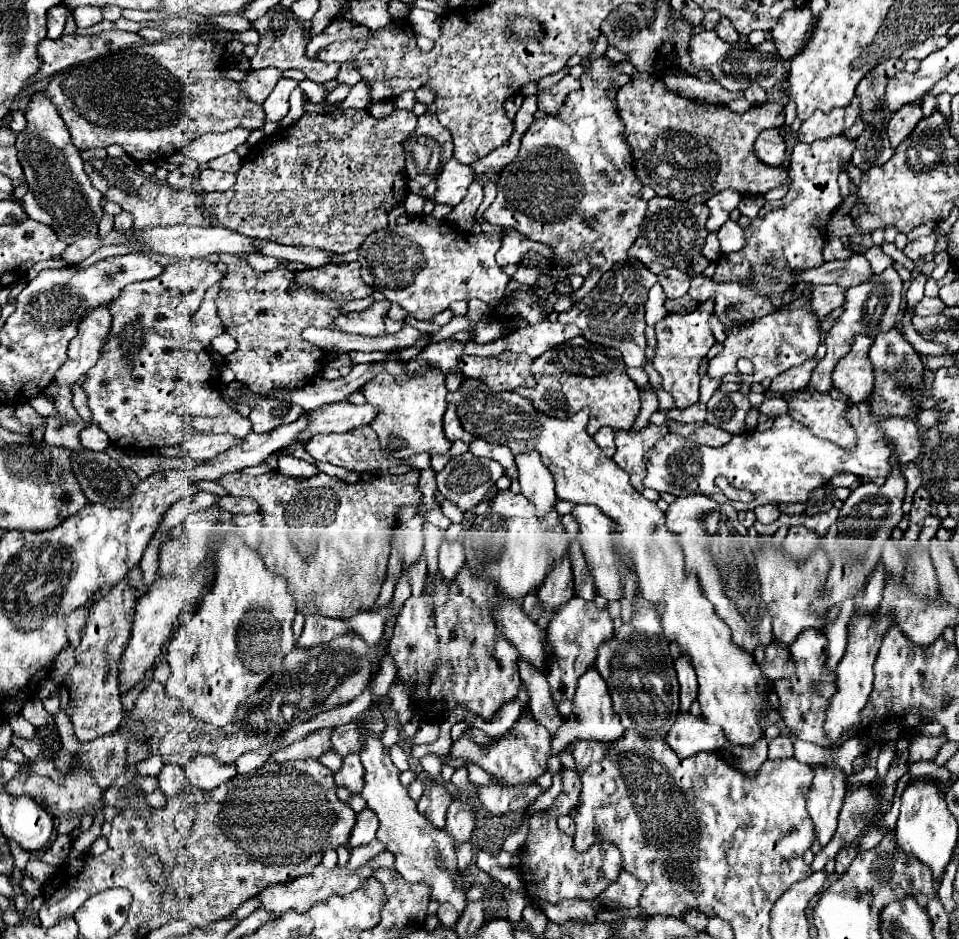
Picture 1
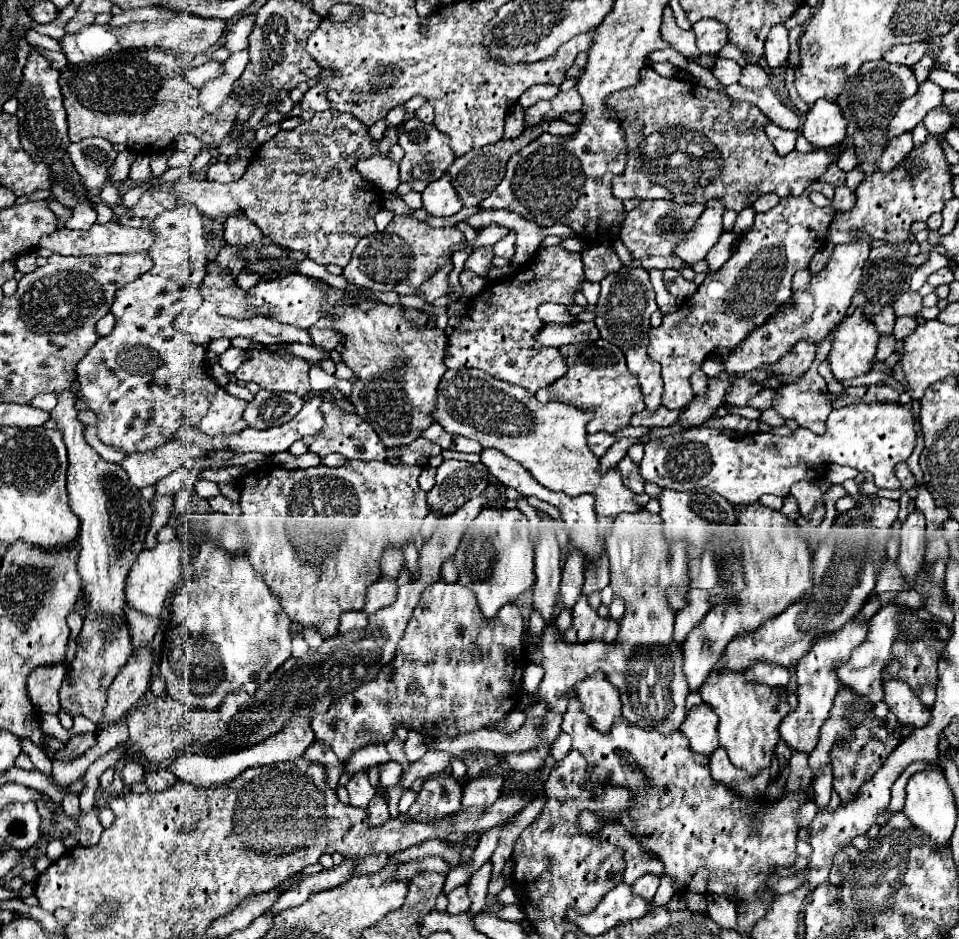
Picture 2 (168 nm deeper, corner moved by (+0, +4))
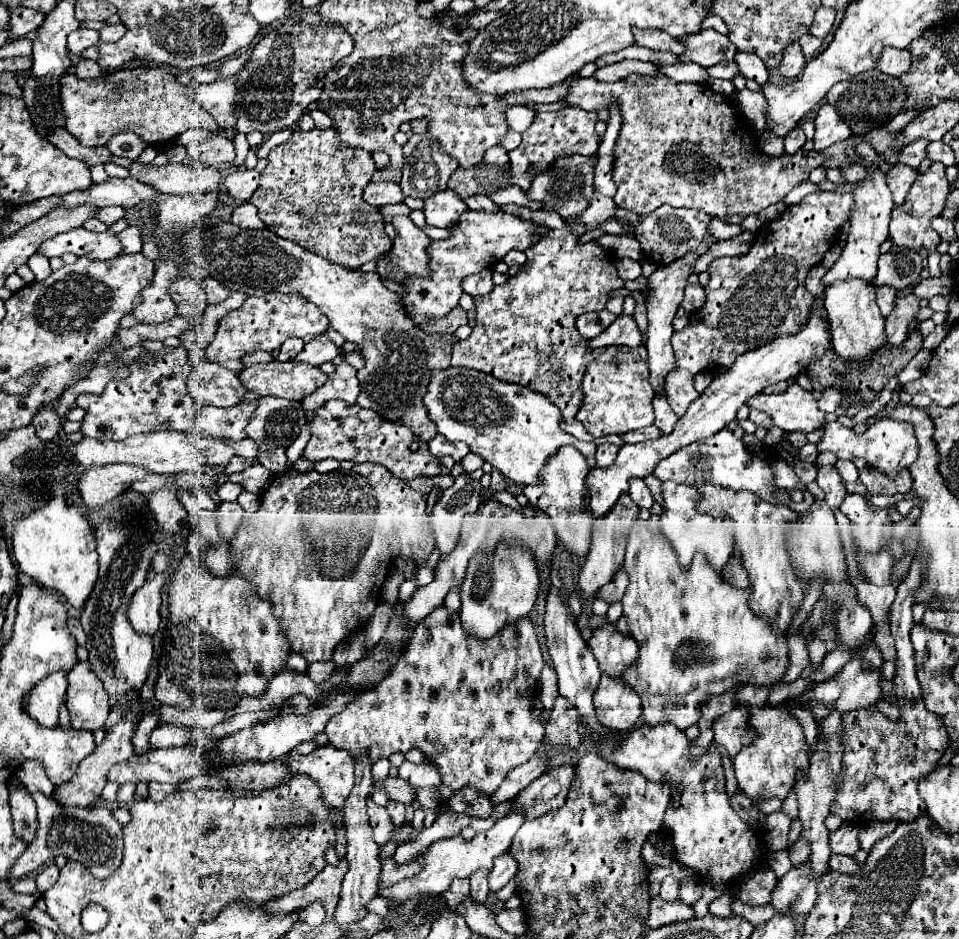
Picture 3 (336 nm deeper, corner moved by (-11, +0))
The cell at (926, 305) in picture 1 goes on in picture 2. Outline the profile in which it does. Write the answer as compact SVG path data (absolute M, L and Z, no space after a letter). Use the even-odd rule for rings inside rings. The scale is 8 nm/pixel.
M904 292L900 294L894 304L892 304L896 316L916 316L924 306L922 306L922 296L918 292Z

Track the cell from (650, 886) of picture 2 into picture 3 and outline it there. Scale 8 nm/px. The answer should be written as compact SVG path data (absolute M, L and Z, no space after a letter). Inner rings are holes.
M667 876L661 884L661 898L663 900L679 900L679 880Z

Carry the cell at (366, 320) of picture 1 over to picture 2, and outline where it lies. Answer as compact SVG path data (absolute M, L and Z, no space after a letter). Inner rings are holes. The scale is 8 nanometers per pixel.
M328 314L328 316L320 318L320 320L308 330L310 336L312 336L314 346L320 346L320 348L324 348L324 350L334 350L338 344L344 342L344 334L340 334L340 332L336 332L336 330L332 328L334 320L336 320L336 316Z

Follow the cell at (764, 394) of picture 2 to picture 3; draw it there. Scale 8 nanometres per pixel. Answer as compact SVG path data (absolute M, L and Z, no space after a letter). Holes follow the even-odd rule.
M751 410L751 414L749 414L749 420L755 424L755 426L759 426L759 428L765 428L765 430L771 430L773 426L771 426L771 418L767 418L763 412L759 412L759 410Z

